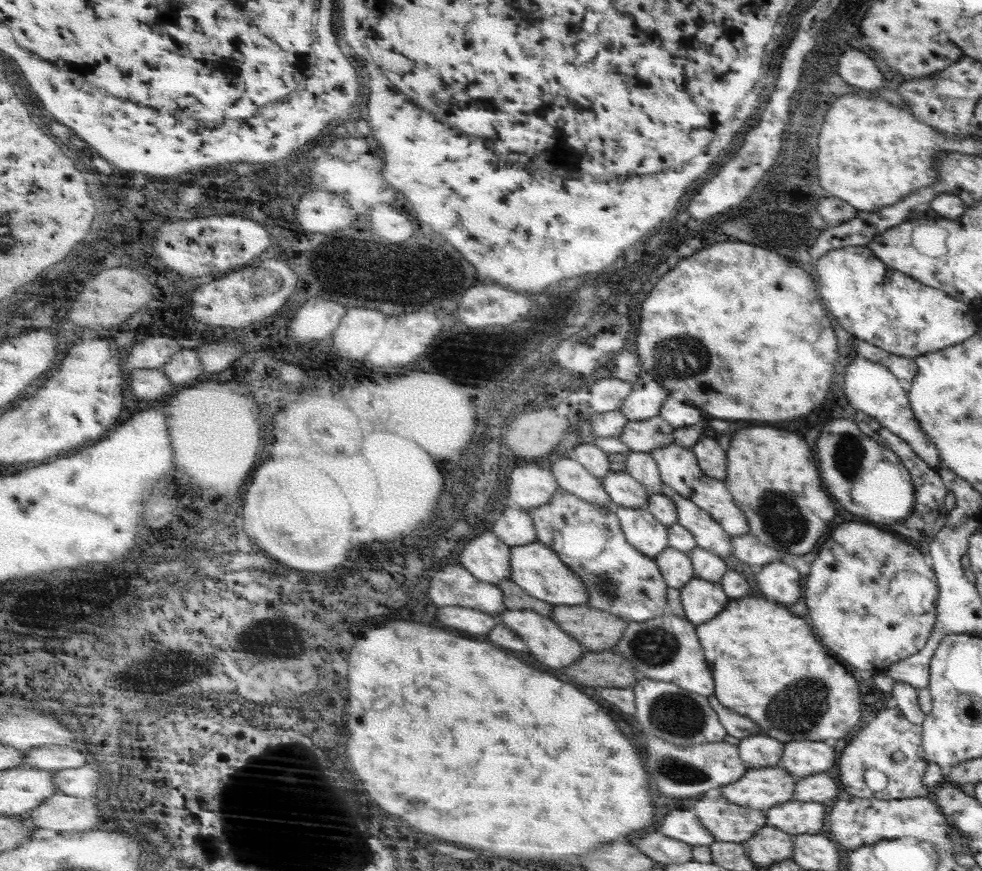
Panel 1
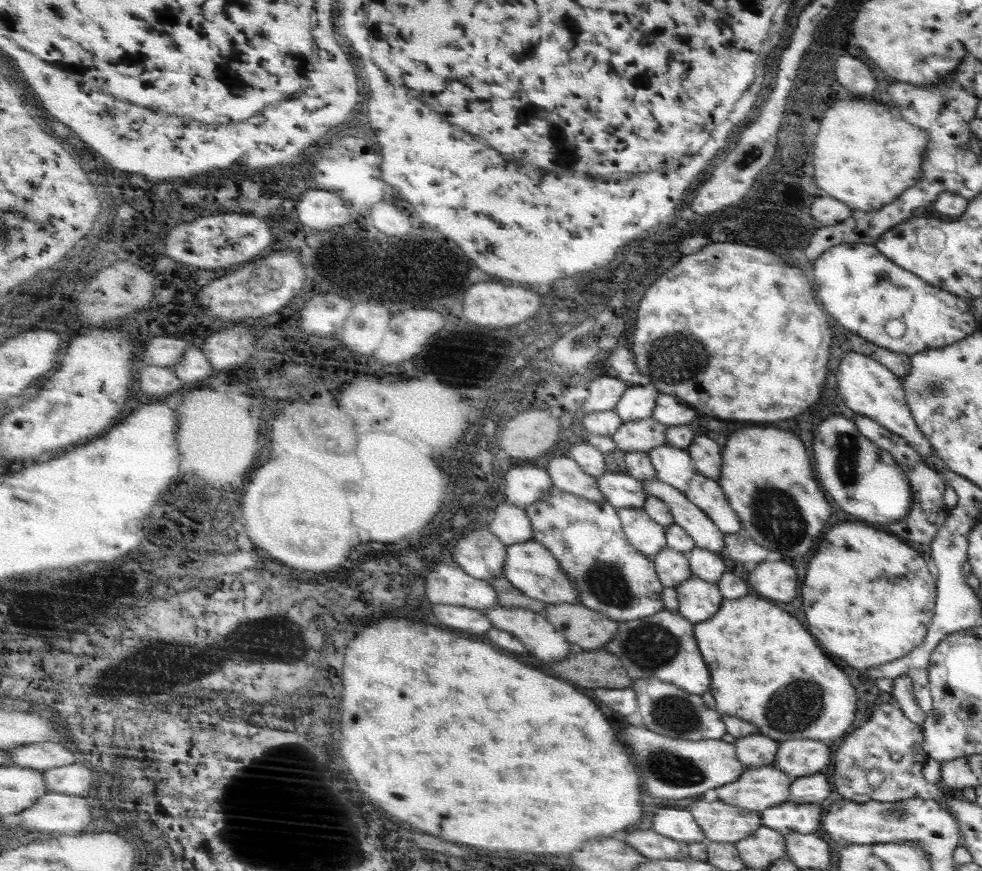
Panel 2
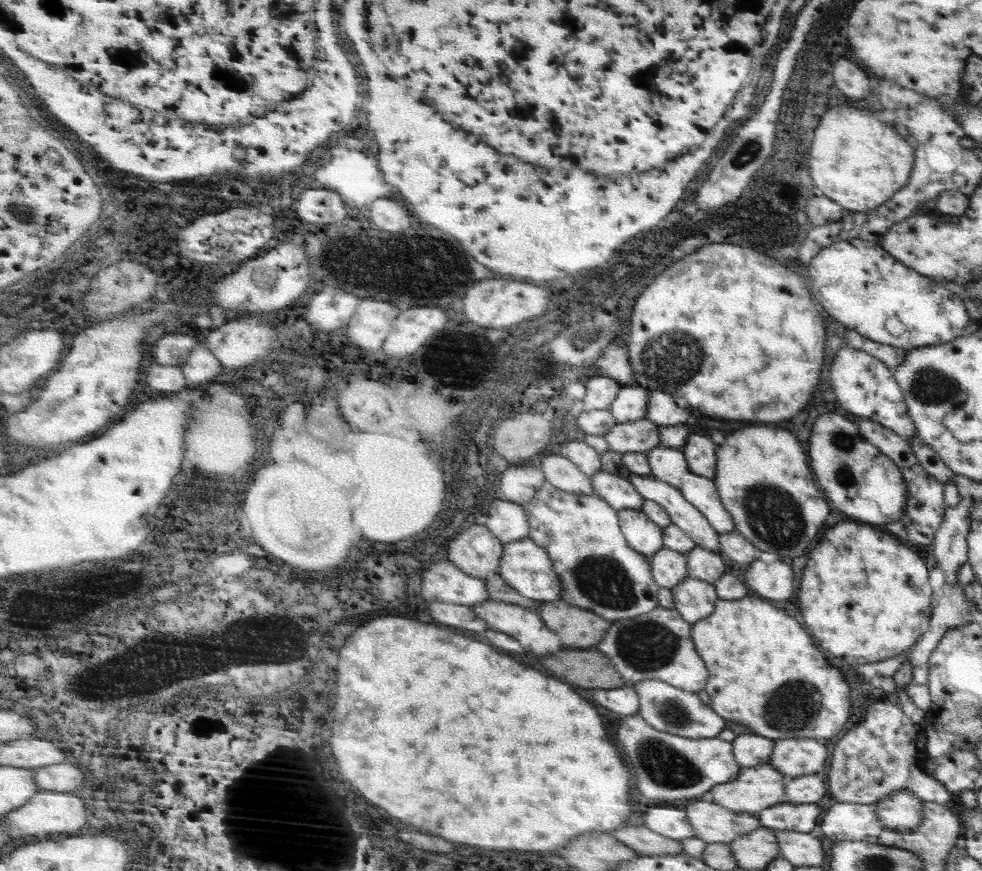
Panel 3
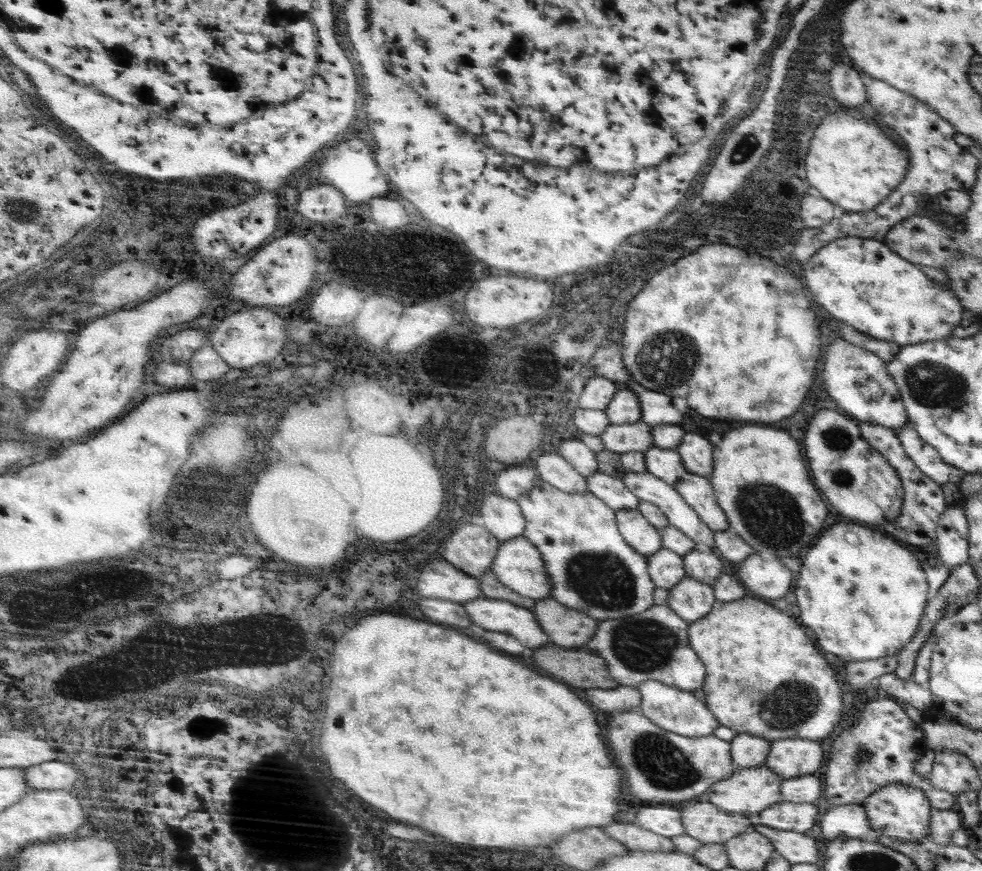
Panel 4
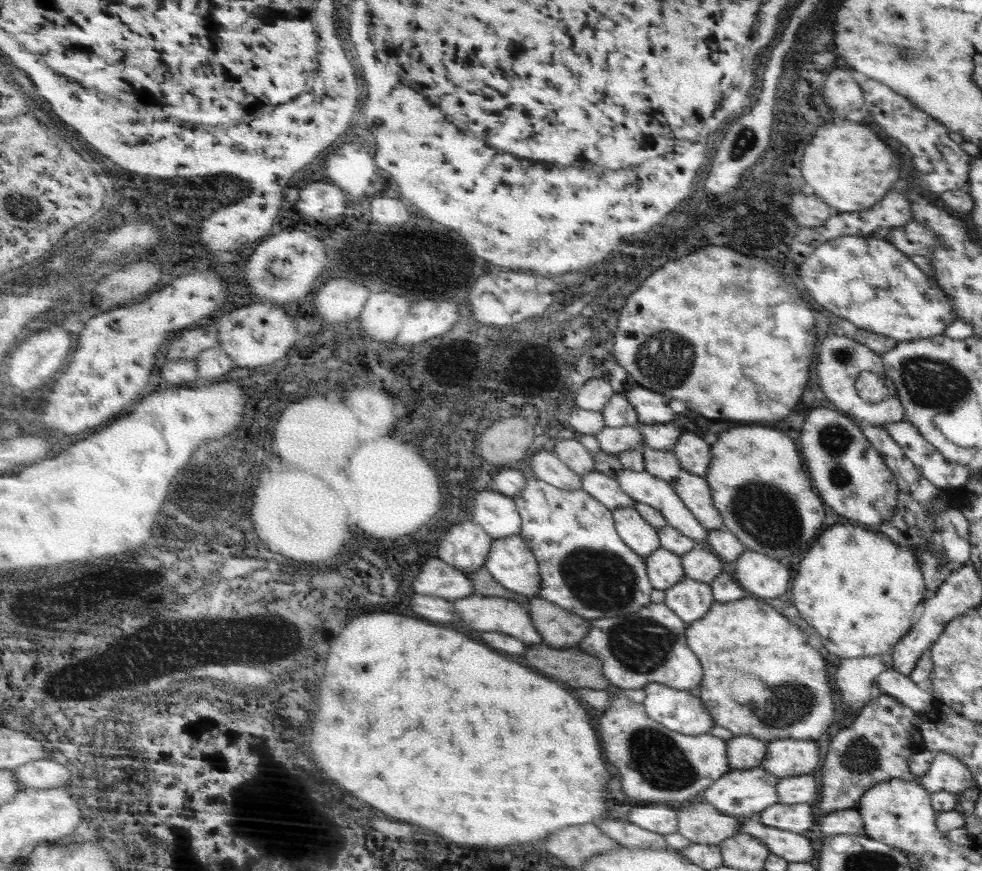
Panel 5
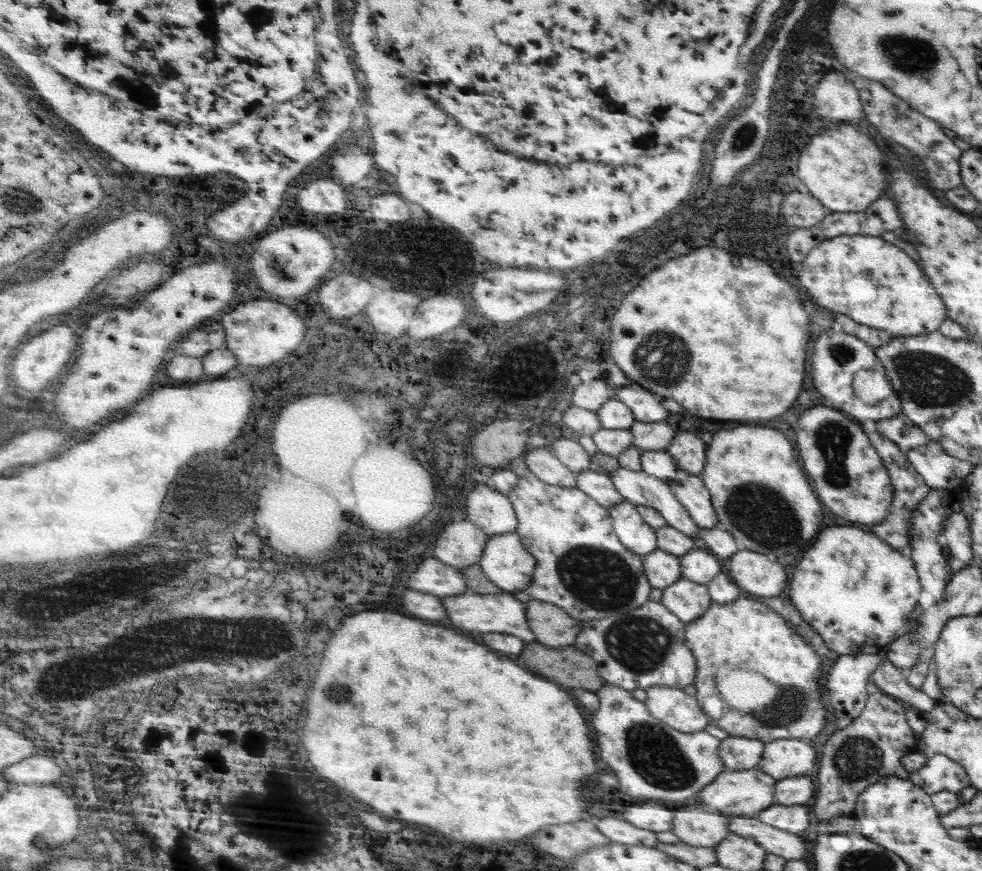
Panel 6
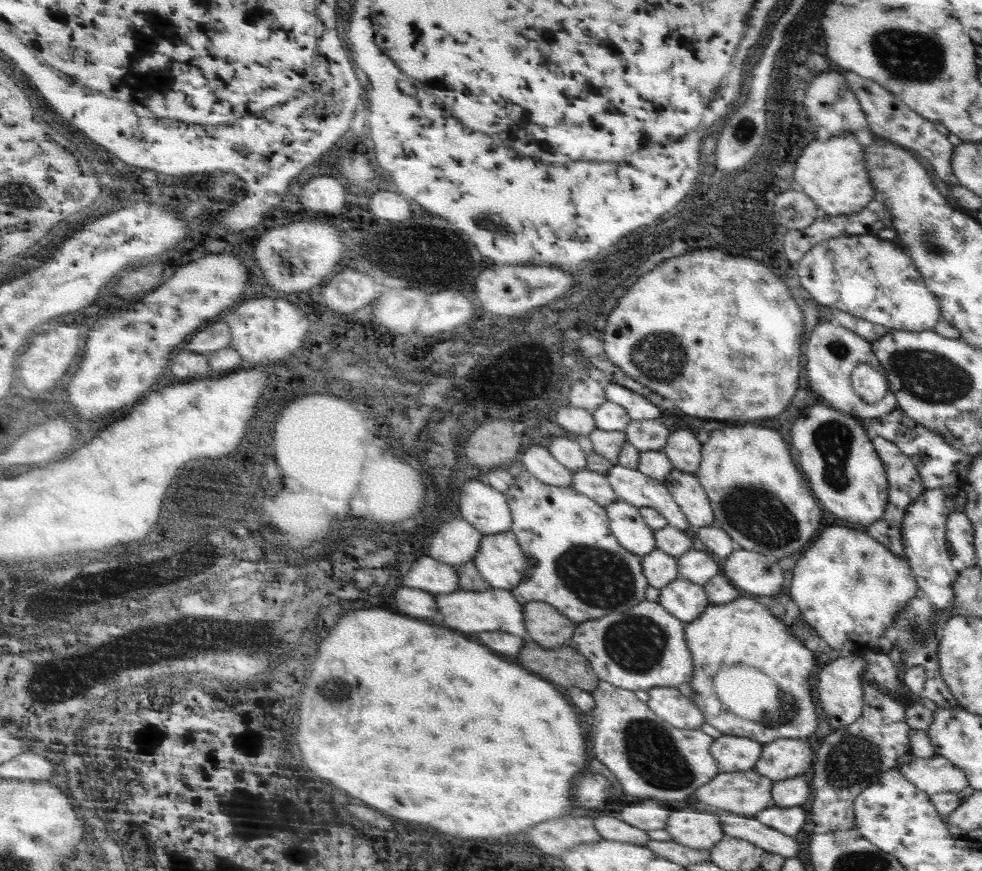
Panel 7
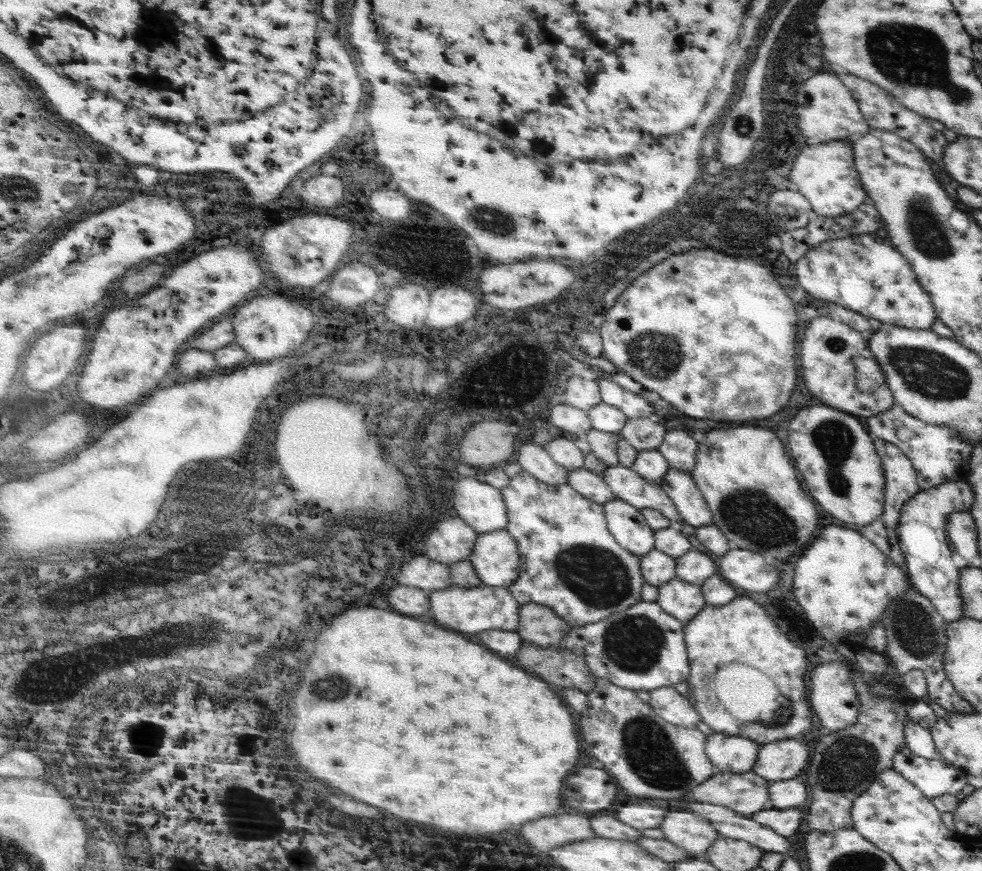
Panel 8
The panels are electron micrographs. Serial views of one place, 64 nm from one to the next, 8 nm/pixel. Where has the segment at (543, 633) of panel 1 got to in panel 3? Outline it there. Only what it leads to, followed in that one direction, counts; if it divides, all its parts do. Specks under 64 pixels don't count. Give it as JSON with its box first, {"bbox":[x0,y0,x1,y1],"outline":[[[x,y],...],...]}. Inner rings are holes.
{"bbox":[471,600,563,656],"outline":[[[495,600],[471,608],[491,626],[491,630],[507,632],[537,656],[551,656],[563,650],[561,636],[543,622],[545,618],[539,612],[531,608],[521,608],[517,604],[503,604]]]}

